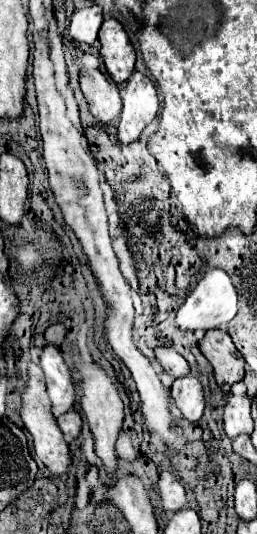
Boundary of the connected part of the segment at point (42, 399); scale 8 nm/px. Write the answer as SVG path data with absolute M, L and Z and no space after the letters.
M28 363L28 381L26 381L26 389L22 391L22 409L20 409L20 417L24 427L28 429L28 433L34 439L34 451L38 455L38 459L54 473L54 475L62 475L66 473L68 465L70 465L70 451L68 451L68 443L64 441L56 419L50 411L50 401L48 401L48 393L46 393L46 381L44 381L44 371L40 365L36 363Z

